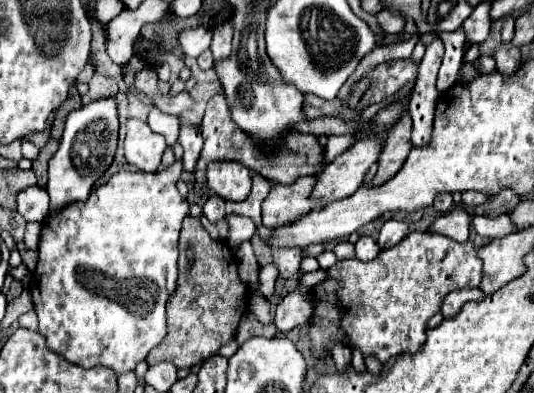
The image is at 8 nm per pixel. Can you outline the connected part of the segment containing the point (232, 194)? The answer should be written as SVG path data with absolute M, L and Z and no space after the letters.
M212 163L208 167L208 191L226 201L244 201L250 195L252 171L242 163Z

